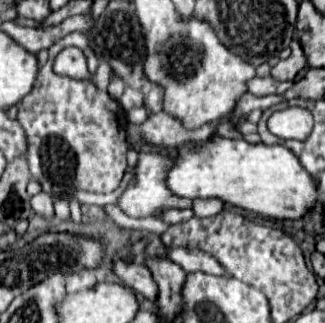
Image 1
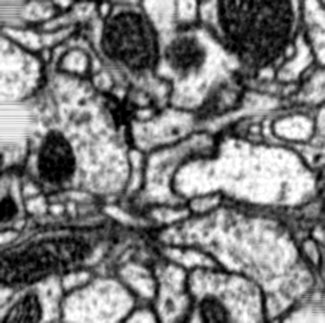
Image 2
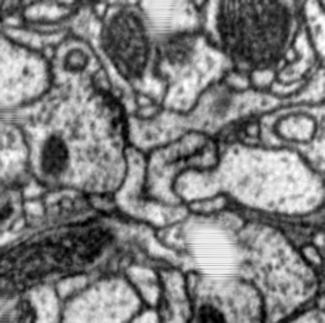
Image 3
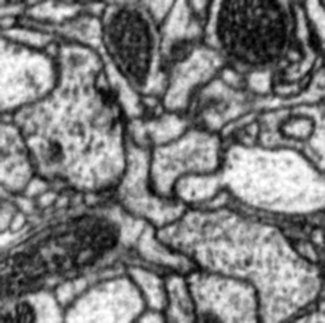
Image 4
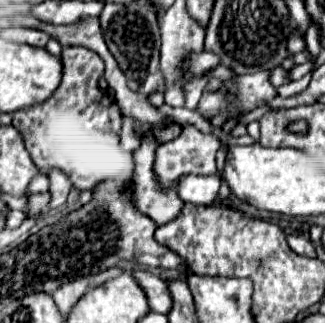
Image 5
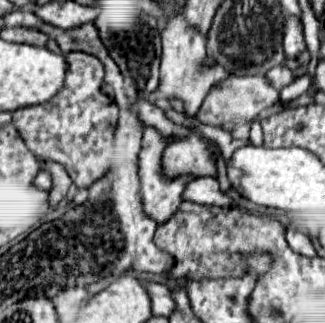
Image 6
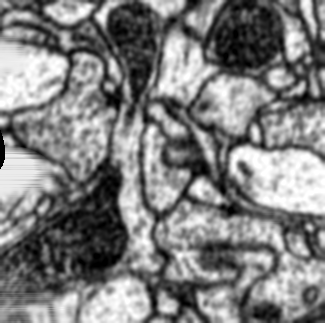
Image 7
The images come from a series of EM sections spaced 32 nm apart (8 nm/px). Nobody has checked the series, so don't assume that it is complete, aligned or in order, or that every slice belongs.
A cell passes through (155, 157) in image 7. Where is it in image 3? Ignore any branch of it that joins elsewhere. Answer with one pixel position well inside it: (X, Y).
(132, 200)

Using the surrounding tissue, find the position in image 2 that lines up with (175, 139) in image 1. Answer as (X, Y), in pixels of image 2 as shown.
(182, 135)

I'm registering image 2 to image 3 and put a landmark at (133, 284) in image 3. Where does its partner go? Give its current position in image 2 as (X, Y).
(129, 285)

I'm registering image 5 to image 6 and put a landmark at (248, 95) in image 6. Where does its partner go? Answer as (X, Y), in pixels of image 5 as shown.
(246, 92)

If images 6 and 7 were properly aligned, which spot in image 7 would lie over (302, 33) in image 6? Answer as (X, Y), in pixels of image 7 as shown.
(304, 35)

